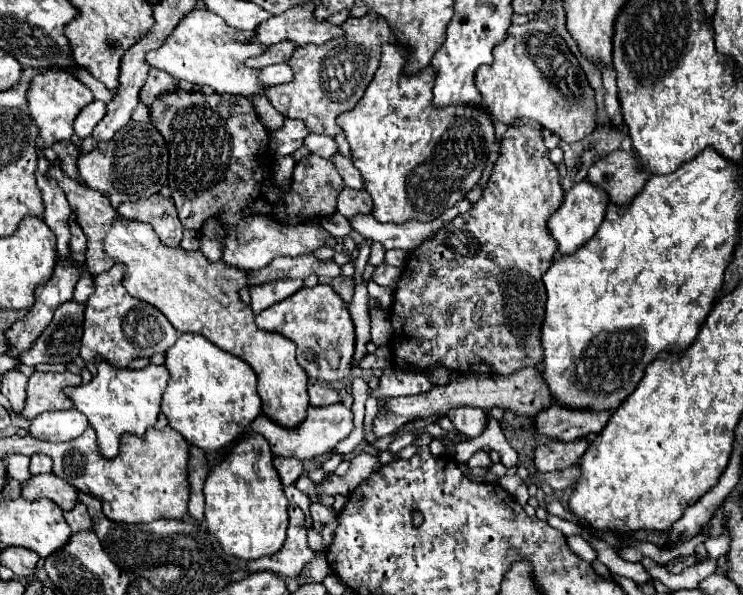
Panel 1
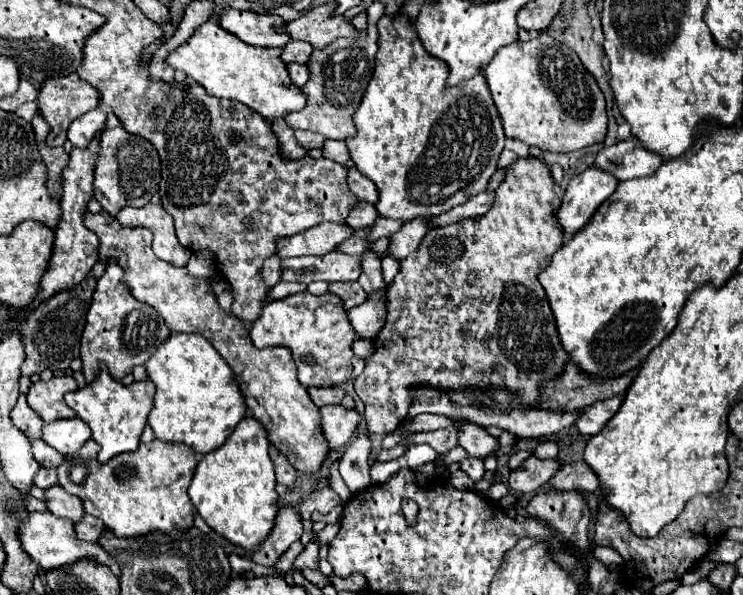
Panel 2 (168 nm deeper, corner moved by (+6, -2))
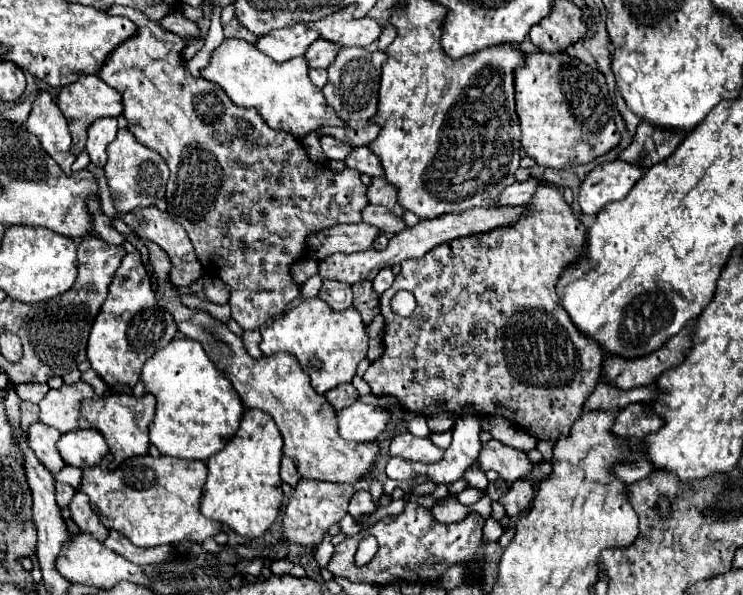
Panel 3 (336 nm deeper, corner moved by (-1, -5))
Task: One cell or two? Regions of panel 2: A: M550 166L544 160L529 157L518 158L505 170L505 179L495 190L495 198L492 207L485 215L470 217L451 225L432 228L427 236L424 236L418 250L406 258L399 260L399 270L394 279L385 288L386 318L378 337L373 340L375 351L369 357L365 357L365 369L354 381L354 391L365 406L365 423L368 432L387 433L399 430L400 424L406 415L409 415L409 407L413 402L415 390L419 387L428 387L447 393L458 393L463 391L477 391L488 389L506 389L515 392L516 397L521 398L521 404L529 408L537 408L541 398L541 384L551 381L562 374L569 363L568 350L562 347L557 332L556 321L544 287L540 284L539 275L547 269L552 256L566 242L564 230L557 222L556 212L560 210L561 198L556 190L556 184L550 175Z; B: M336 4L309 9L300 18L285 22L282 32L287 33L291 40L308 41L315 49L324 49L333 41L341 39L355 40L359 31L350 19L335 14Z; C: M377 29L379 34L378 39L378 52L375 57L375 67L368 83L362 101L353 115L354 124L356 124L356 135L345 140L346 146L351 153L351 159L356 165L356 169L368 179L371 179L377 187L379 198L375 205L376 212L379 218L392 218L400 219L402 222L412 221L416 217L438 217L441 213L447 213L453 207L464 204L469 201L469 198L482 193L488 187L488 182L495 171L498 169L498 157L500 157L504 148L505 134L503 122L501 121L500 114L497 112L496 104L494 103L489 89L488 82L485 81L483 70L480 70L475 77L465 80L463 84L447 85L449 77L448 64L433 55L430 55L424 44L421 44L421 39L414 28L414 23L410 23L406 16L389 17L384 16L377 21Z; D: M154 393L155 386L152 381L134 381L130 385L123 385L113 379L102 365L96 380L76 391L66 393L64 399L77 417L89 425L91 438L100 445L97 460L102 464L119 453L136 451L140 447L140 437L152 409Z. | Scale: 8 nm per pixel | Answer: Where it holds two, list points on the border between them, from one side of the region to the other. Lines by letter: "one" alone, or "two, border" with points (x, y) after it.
A: one
B: one
C: one
D: one

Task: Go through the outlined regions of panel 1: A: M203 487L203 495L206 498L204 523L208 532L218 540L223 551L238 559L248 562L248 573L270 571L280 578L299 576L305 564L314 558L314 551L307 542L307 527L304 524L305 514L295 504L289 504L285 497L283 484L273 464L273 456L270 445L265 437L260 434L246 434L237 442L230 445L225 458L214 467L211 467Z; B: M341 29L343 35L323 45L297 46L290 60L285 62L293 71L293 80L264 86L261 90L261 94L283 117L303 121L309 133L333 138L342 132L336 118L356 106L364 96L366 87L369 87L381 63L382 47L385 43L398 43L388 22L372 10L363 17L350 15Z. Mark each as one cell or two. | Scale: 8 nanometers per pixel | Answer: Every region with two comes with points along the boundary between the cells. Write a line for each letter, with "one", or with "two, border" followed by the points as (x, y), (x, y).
A: two, border (289, 504), (286, 535), (281, 547), (272, 554), (248, 562)
B: one

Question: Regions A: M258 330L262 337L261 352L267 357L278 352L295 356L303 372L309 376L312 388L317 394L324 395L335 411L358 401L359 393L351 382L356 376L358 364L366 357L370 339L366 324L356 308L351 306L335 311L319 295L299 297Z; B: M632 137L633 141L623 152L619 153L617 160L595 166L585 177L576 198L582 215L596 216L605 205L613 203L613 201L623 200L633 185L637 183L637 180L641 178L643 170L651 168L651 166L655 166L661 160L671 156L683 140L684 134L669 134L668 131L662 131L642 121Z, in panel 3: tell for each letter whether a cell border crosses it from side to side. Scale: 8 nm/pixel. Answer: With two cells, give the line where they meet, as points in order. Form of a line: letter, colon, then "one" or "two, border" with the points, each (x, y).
A: two, border (350, 383), (340, 384), (323, 394)
B: two, border (618, 159), (634, 163), (643, 169)

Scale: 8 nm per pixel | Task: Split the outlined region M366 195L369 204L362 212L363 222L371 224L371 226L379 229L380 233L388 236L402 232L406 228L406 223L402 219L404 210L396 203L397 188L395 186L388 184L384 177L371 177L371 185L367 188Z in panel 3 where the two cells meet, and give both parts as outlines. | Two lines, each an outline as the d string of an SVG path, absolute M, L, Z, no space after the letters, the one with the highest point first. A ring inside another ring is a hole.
M371 177L371 185L367 188L366 195L369 204L388 208L388 211L397 217L404 215L403 208L396 203L397 188L388 184L384 177Z
M368 204L362 212L362 221L371 224L388 236L392 236L402 232L406 228L406 223L402 217L397 217L384 208L378 205Z

